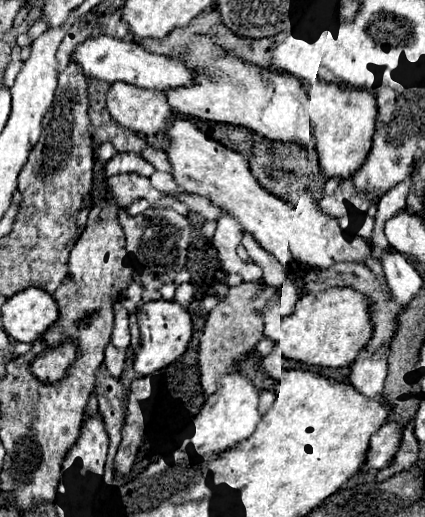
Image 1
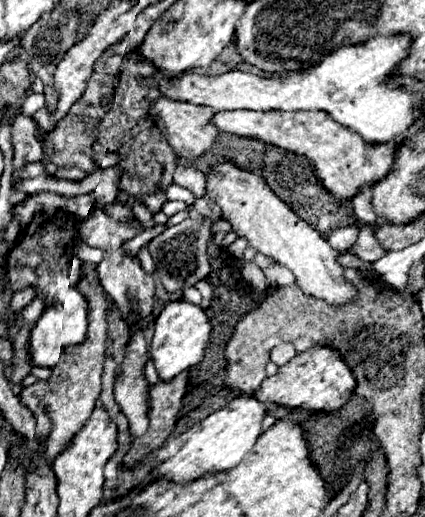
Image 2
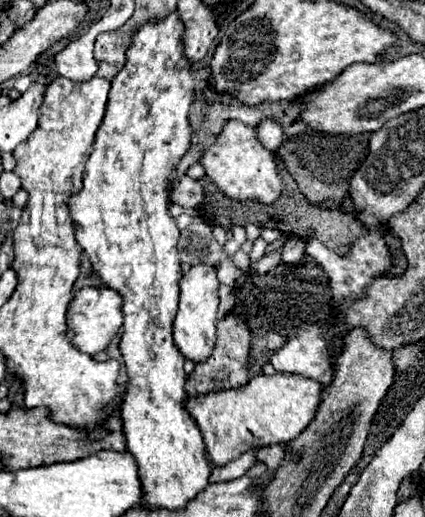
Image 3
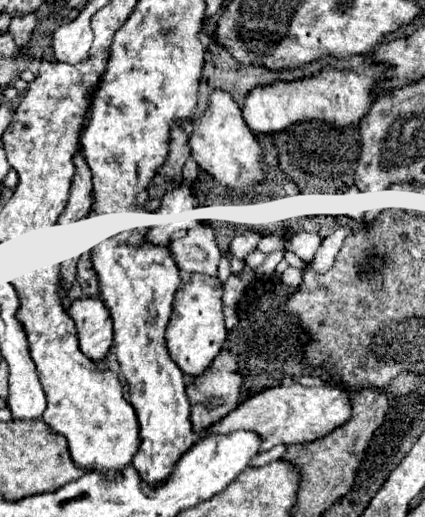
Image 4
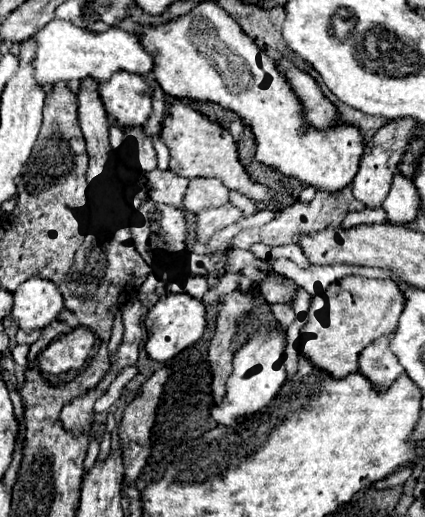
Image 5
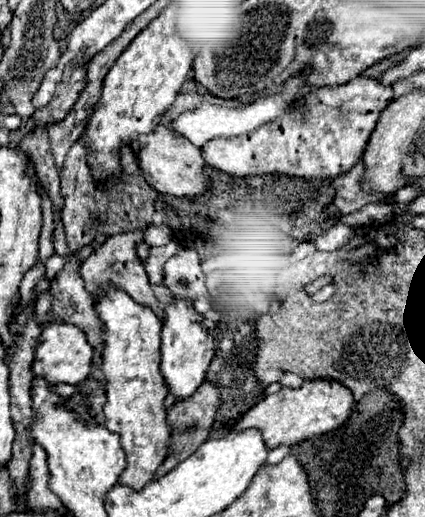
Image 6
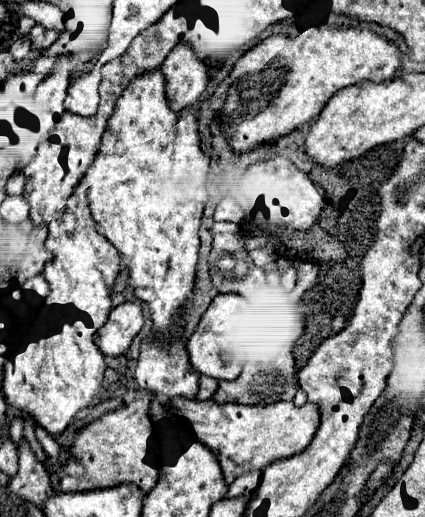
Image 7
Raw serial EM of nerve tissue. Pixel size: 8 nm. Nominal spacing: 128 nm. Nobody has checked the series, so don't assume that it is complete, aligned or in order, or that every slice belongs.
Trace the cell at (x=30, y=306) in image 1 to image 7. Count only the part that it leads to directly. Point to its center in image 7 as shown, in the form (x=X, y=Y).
(x=116, y=337)

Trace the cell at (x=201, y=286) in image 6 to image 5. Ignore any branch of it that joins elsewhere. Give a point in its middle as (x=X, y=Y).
(x=159, y=232)

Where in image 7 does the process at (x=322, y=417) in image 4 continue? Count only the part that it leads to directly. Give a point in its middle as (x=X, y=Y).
(x=245, y=439)

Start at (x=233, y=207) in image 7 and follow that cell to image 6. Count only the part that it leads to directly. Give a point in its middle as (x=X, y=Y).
(x=119, y=262)

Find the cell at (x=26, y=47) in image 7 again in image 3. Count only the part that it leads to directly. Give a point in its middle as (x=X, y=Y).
(x=6, y=31)

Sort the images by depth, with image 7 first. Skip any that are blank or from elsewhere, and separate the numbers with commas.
7, 3, 4, 6, 2, 1, 5

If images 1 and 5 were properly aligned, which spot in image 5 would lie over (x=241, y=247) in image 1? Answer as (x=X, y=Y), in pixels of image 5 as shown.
(x=245, y=231)

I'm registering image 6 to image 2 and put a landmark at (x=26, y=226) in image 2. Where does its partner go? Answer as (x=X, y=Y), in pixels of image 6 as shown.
(x=9, y=257)

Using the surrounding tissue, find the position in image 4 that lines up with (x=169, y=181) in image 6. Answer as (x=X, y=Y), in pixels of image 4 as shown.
(x=202, y=143)

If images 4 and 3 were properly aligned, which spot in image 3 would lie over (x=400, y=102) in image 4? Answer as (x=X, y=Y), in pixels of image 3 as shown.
(x=399, y=118)

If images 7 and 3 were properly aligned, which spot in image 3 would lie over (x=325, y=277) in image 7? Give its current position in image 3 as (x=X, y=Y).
(x=295, y=257)

